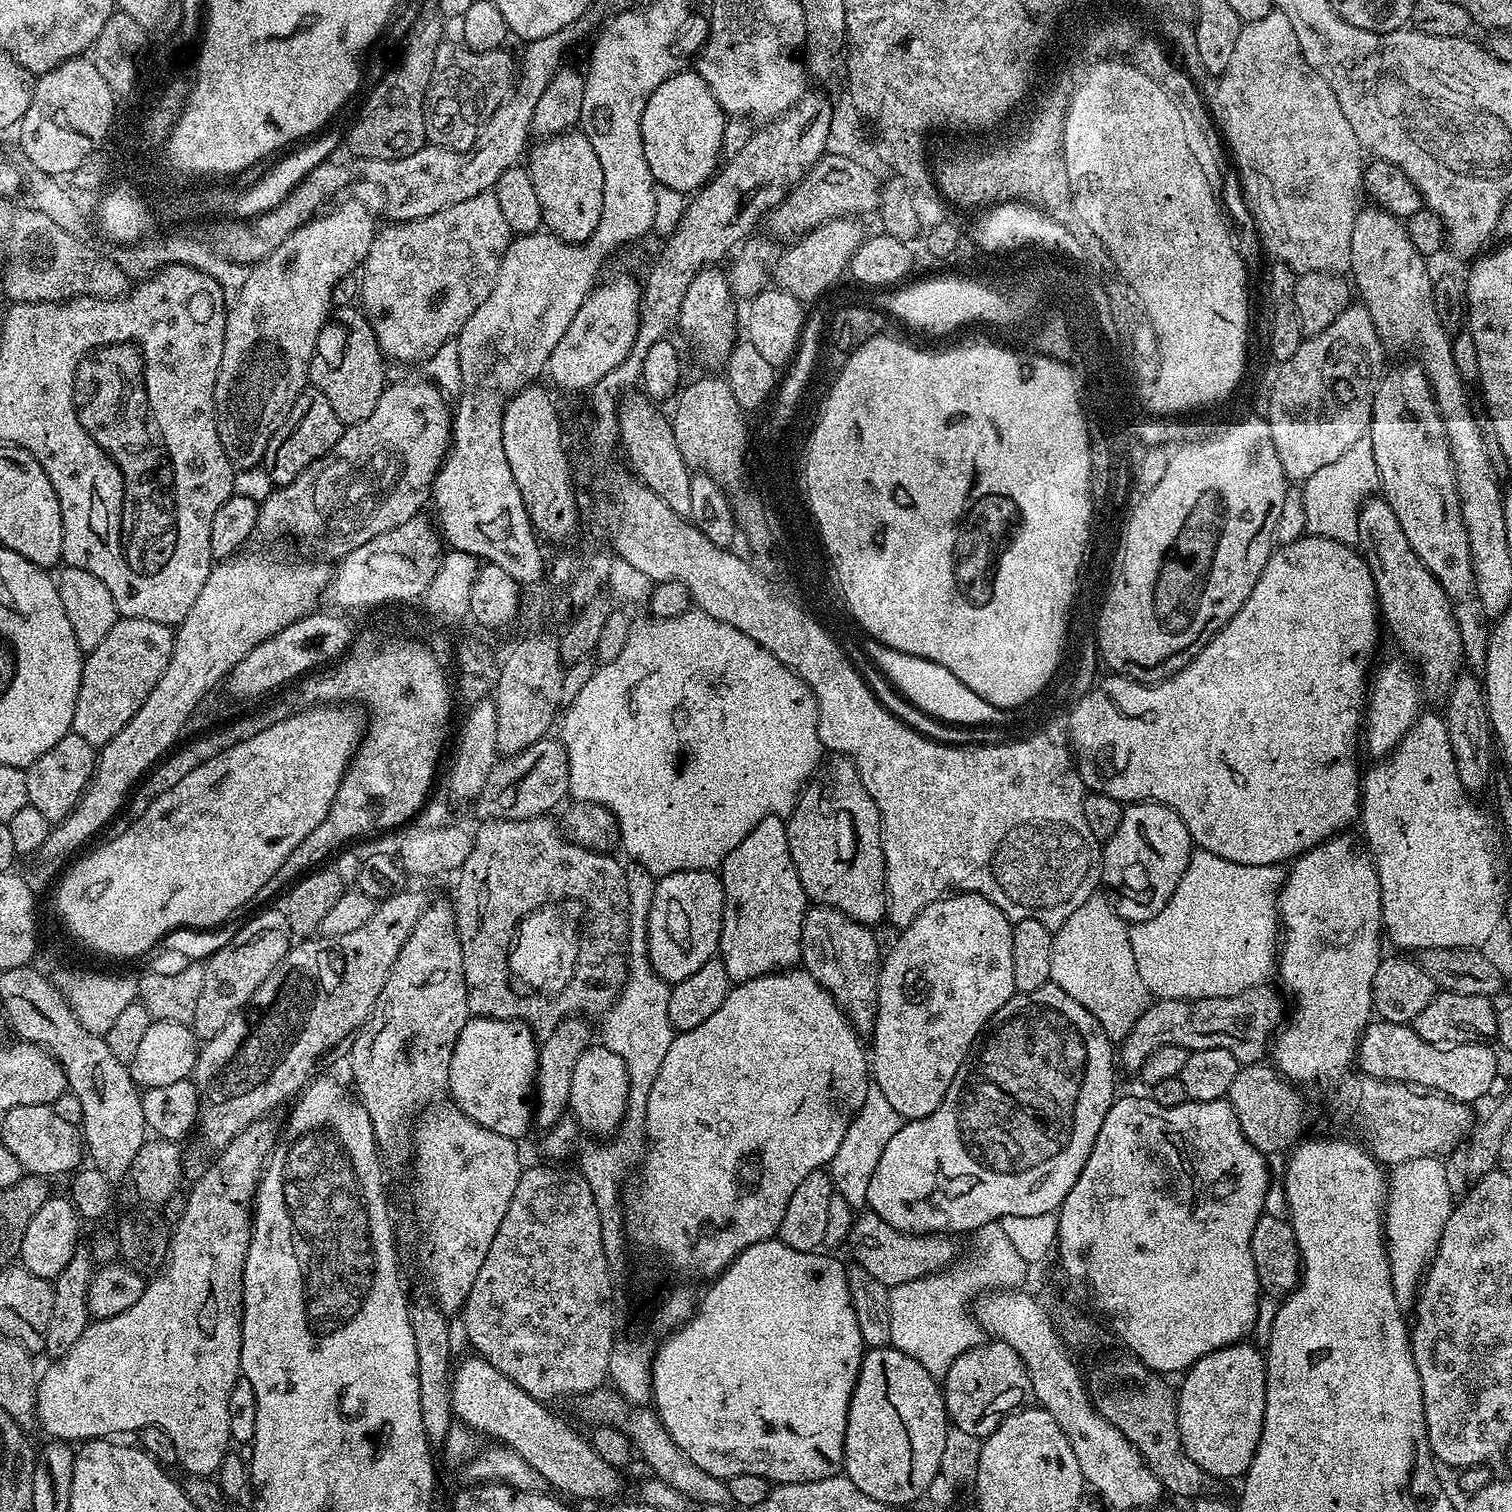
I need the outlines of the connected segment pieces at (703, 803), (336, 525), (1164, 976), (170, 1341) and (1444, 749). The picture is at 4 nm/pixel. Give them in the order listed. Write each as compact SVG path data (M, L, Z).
M697 608L689 609L674 618L649 619L649 624L637 623L626 638L622 652L609 664L597 667L595 674L578 690L574 702L563 709L558 720L558 739L566 750L570 766L568 796L581 804L601 804L616 820L618 844L633 864L646 866L657 878L675 872L703 872L719 869L724 859L767 816L787 817L796 807L805 784L811 781L822 763L826 749L818 738L818 706L812 691L770 654L754 638L746 638L742 630L726 626Z
M424 378L421 380L400 380L397 384L389 383L385 387L382 398L378 398L378 406L374 406L374 414L370 414L370 418L345 427L336 445L326 455L315 460L310 466L306 466L306 470L302 470L302 474L298 474L298 478L294 478L294 482L277 487L266 499L259 501L260 513L256 523L259 535L276 536L279 532L293 532L297 542L305 544L312 551L309 553L320 558L328 558L324 556L339 558L347 552L358 550L358 546L362 546L362 542L370 542L370 538L378 538L378 534L382 534L386 530L394 530L394 526L402 526L402 522L410 522L410 518L421 515L423 508L420 507L423 504L425 507L429 501L432 480L436 477L440 462L448 453L448 446L452 442L453 413L450 411L450 404L444 400L447 400L445 393Z
M1193 851L1188 869L1182 874L1170 902L1154 918L1132 924L1128 930L1138 974L1142 974L1142 982L1146 982L1153 997L1162 1000L1226 998L1265 983L1278 964L1278 941L1282 936L1278 901L1285 875L1285 869L1275 864L1242 866L1218 858L1218 854Z
M261 1118L250 1126L246 1126L240 1134L222 1150L220 1155L205 1168L204 1173L195 1177L192 1189L187 1189L186 1212L174 1226L168 1241L168 1258L155 1273L156 1280L149 1279L144 1285L142 1298L134 1302L122 1314L114 1314L105 1320L93 1319L87 1330L70 1346L63 1356L53 1359L48 1369L39 1373L36 1382L36 1398L34 1411L36 1424L41 1427L48 1438L65 1442L83 1442L101 1438L119 1437L119 1432L139 1434L146 1426L154 1426L158 1430L166 1430L174 1442L174 1450L178 1450L179 1467L184 1467L188 1476L203 1476L212 1478L217 1475L222 1460L230 1452L230 1390L234 1390L234 1382L241 1379L240 1355L242 1354L242 1314L244 1313L244 1271L246 1270L246 1250L250 1250L250 1234L252 1233L252 1209L256 1199L256 1186L260 1183L260 1173L273 1144L278 1139L277 1125L271 1124L271 1119Z
M1428 714L1421 715L1420 719L1417 720L1416 725L1412 727L1411 731L1404 736L1402 742L1391 752L1391 754L1383 761L1384 764L1381 766L1377 772L1372 772L1363 777L1362 780L1362 811L1358 817L1359 823L1362 825L1364 823L1364 836L1368 839L1368 844L1366 843L1367 851L1372 857L1372 862L1376 866L1376 873L1378 874L1378 882L1380 883L1380 909L1384 915L1382 921L1383 931L1386 933L1387 939L1388 936L1397 944L1397 949L1408 950L1404 948L1417 948L1417 950L1423 950L1425 948L1480 948L1481 945L1486 942L1487 939L1491 938L1491 935L1498 931L1501 927L1502 921L1505 919L1505 896L1510 891L1510 885L1508 885L1508 867L1510 867L1509 861L1505 859L1505 849L1504 841L1501 835L1501 829L1498 827L1497 821L1492 820L1484 812L1479 812L1474 805L1468 801L1468 796L1464 793L1464 784L1465 782L1462 779L1462 775L1459 770L1456 768L1454 754L1451 752L1450 746L1450 734L1448 733L1448 726L1443 715L1440 716L1428 716Z

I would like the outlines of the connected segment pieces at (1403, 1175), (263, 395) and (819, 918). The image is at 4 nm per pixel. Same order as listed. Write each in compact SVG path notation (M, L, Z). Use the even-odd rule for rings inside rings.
M1434 1156L1410 1158L1410 1162L1395 1165L1390 1172L1384 1230L1388 1264L1392 1267L1392 1288L1401 1302L1413 1299L1418 1283L1440 1246L1444 1226L1454 1207L1454 1191L1448 1184L1448 1169L1442 1161Z
M343 200L336 202L341 204L333 203L327 210L298 226L298 230L291 232L282 246L275 248L265 260L251 265L247 269L248 277L240 284L236 301L233 304L231 301L227 309L224 349L218 366L218 382L214 386L214 402L222 450L226 450L226 458L230 458L237 470L255 468L263 461L270 438L294 406L298 394L309 387L308 367L316 352L318 334L330 318L331 312L328 311L334 308L334 286L363 265L378 231L378 223L362 201Z
M818 904L809 907L804 916L802 926L802 942L800 943L800 959L803 971L810 973L813 978L836 1000L836 1005L848 1015L852 1027L861 1034L871 1033L876 1025L876 991L880 981L880 966L882 963L882 948L876 941L871 927L859 924L842 910L833 908L830 904Z

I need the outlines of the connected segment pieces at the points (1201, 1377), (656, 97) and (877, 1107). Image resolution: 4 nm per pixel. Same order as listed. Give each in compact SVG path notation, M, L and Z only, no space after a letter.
M1252 1342L1214 1350L1183 1373L1176 1401L1178 1430L1188 1457L1211 1476L1237 1479L1252 1465L1264 1429L1267 1377L1265 1353Z
M681 70L666 78L666 82L662 82L662 86L650 94L650 102L646 102L646 110L642 114L642 150L646 150L646 166L650 166L650 174L656 179L657 185L685 194L703 188L716 175L722 160L720 147L725 119L726 113L720 109L720 103L699 72Z
M875 1086L869 1087L866 1094L866 1102L852 1117L850 1126L846 1130L846 1138L842 1138L842 1146L838 1146L838 1154L834 1154L830 1165L832 1187L835 1195L846 1198L853 1210L860 1210L868 1203L868 1191L870 1190L870 1178L878 1167L878 1161L882 1153L886 1151L886 1145L890 1138L898 1134L902 1118L894 1106L890 1106L886 1094Z

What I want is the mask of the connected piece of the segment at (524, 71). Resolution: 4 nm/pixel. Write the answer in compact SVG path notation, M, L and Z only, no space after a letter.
M590 10L582 18L570 22L570 26L562 26L562 30L557 30L555 34L546 34L546 38L529 40L523 45L524 53L519 53L518 56L516 87L500 108L494 110L492 117L465 152L459 152L457 148L425 146L414 154L397 160L361 159L360 180L372 188L384 191L384 212L389 216L387 219L403 222L426 218L430 214L438 214L438 210L446 210L446 206L454 206L454 202L466 202L466 198L493 191L498 178L506 170L521 163L529 147L528 136L532 132L534 108L550 78L561 67L563 60L560 59L563 58L564 51L571 44L578 43L580 36L586 35L588 31L591 33L595 20L595 11Z

